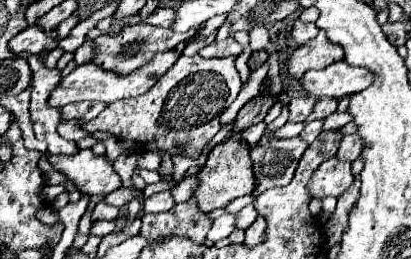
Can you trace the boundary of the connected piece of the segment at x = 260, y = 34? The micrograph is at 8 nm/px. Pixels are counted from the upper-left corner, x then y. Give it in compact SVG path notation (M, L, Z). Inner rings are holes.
M258 27L258 29L250 31L250 47L252 47L252 51L264 49L268 43L270 43L270 35L268 35L266 27Z

